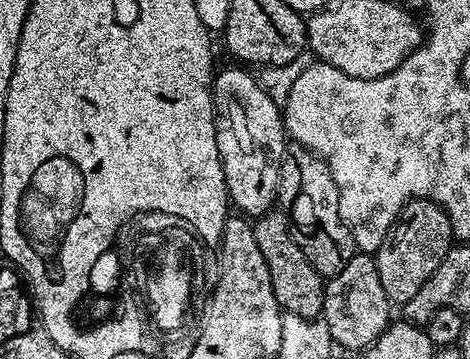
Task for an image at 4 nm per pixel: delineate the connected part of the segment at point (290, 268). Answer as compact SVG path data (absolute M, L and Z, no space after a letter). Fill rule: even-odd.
M272 208L266 214L260 214L253 222L253 236L257 236L257 248L261 248L261 256L265 256L265 264L269 264L269 280L273 280L273 296L277 296L279 309L296 314L307 319L318 319L323 313L323 287L325 279L322 274L318 274L305 252L301 252L301 244L293 240L291 231L291 221L282 209Z

